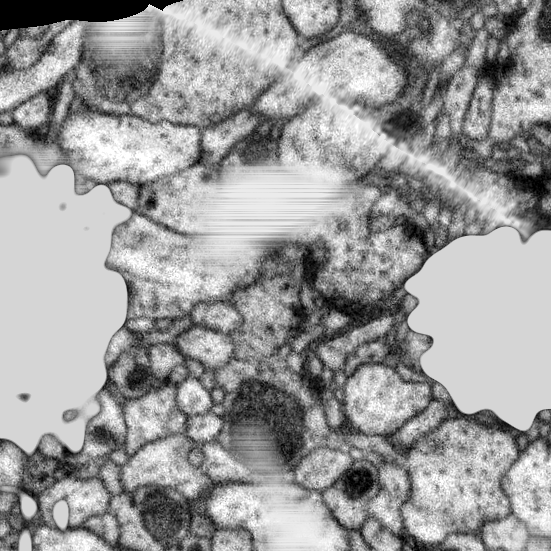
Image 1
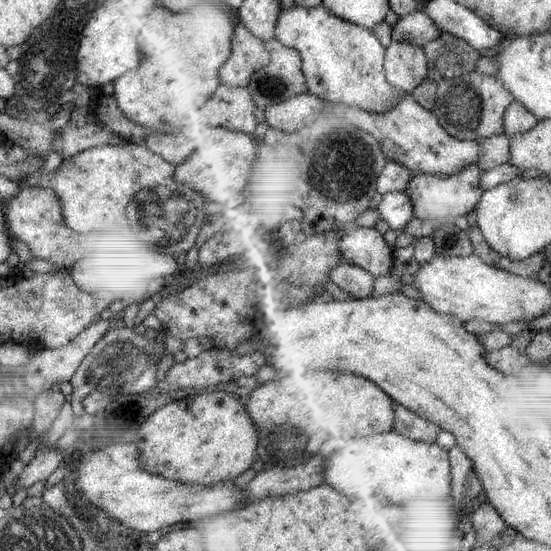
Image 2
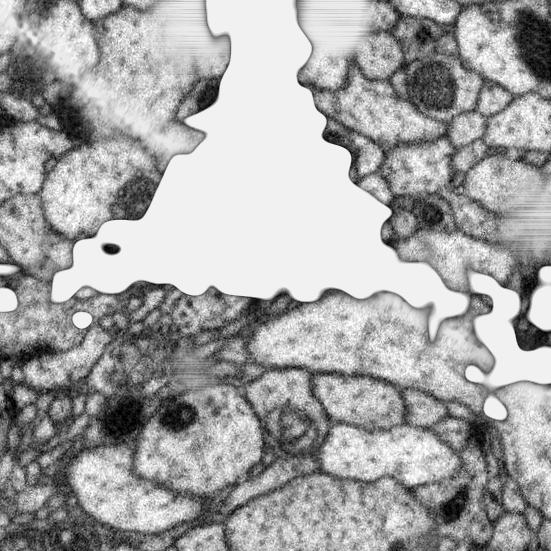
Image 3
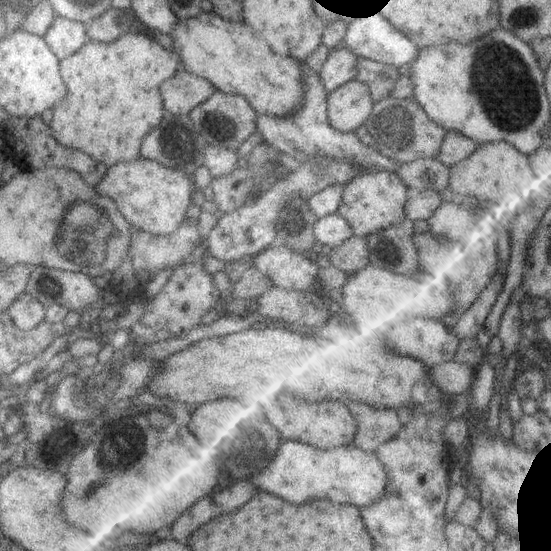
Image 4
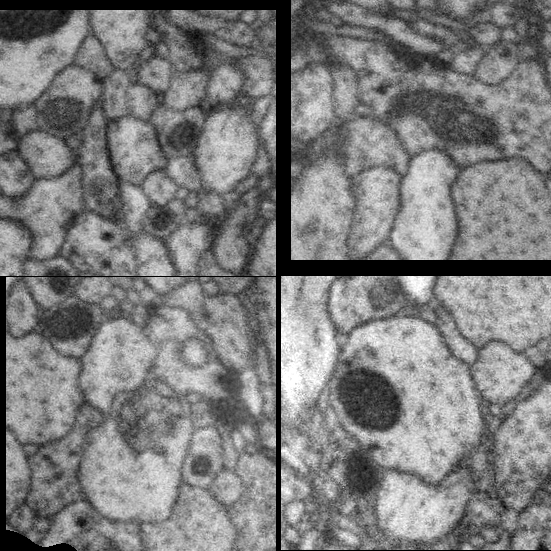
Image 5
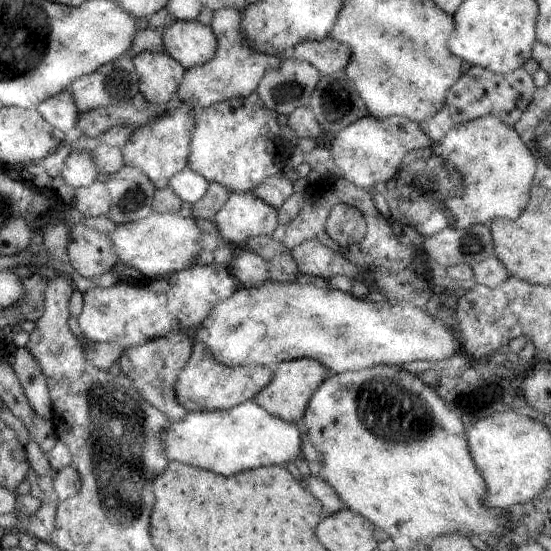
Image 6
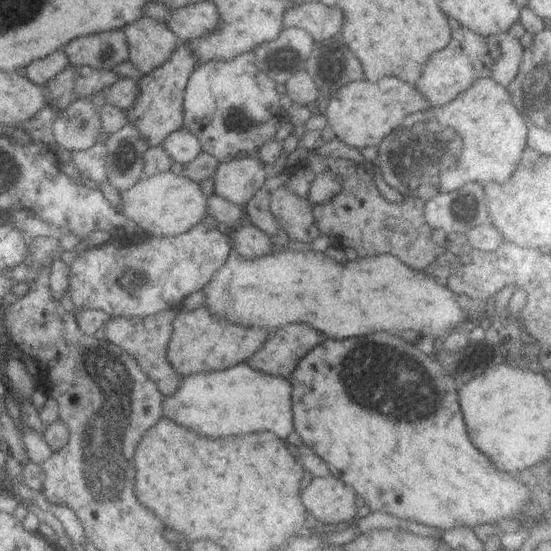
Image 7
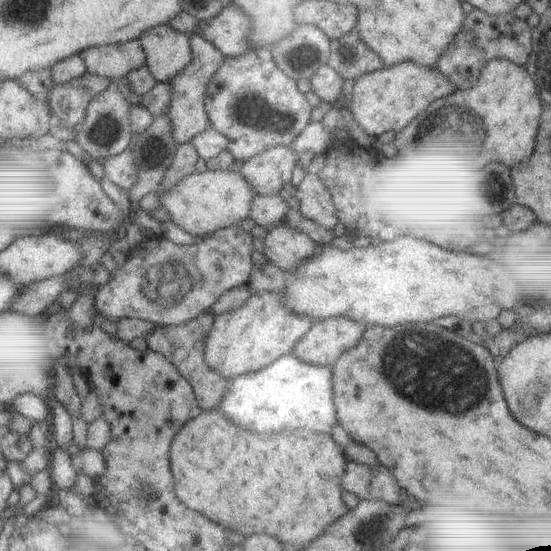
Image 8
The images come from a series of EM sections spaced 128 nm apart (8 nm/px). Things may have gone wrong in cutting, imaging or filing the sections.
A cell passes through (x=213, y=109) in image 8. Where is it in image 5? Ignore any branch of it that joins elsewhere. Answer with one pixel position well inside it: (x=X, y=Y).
(x=96, y=245)

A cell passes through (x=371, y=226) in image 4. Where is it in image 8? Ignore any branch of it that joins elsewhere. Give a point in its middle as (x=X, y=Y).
(x=187, y=116)

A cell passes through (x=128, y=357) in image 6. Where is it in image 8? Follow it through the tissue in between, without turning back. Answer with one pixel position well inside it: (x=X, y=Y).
(x=183, y=345)

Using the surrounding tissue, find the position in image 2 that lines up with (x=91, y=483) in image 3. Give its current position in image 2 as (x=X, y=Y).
(x=75, y=475)

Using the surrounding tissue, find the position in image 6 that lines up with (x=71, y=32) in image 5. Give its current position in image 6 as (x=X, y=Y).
(x=33, y=86)

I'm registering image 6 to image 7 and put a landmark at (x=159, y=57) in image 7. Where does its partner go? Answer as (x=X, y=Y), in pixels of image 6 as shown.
(x=171, y=91)

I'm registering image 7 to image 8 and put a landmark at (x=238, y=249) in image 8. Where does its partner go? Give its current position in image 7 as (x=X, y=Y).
(x=213, y=247)

